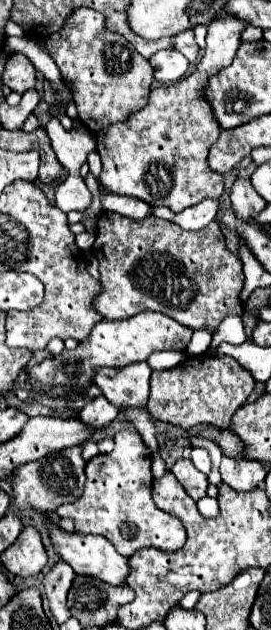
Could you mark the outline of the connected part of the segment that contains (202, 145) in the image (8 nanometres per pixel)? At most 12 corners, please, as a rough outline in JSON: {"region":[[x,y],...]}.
{"region":[[217,16],[183,82],[95,134],[109,192],[181,212],[223,194],[201,88],[247,22]]}

